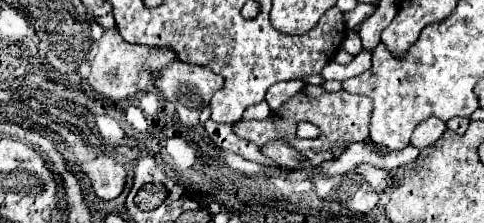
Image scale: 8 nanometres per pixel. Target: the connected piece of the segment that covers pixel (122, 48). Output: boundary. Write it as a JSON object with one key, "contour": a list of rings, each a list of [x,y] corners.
{"contour":[[[118,28],[104,30],[102,38],[98,40],[98,54],[92,60],[92,72],[88,76],[90,88],[102,88],[104,94],[110,94],[112,98],[128,98],[136,96],[148,88],[154,88],[154,78],[172,62],[176,62],[178,56],[172,48],[152,48],[152,46],[130,46],[122,40]]]}

